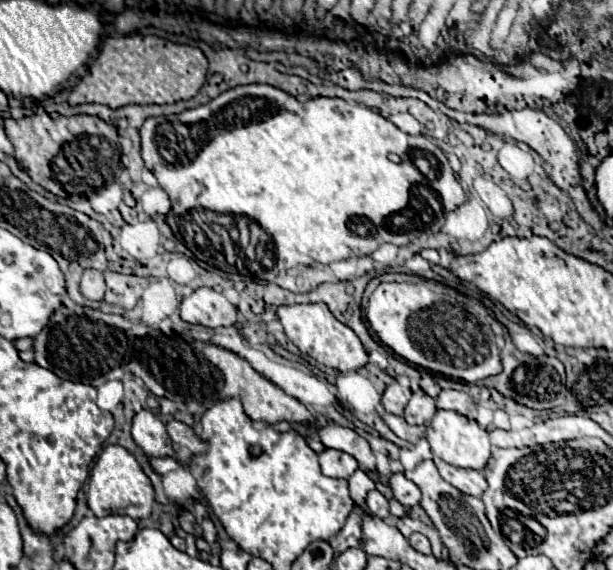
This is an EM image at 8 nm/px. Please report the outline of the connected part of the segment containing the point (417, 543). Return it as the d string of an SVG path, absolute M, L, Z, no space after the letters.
M412 534L412 536L408 538L408 542L410 542L410 546L412 546L414 550L418 550L418 552L422 552L422 554L432 554L432 546L430 546L430 542L428 542L428 538L426 538L424 534Z

